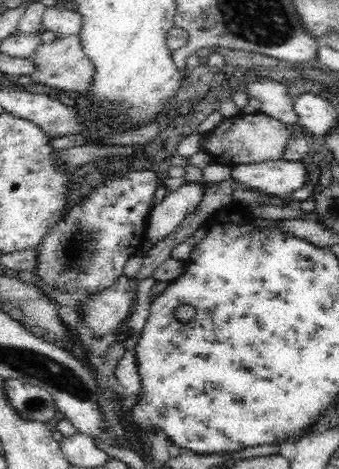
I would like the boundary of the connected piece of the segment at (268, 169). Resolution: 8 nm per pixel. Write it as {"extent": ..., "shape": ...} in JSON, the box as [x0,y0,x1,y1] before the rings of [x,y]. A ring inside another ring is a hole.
{"extent":[231,158,306,199],"shape":[[[282,158],[232,166],[231,178],[244,189],[281,199],[305,185],[306,168],[301,161],[287,161]]]}

